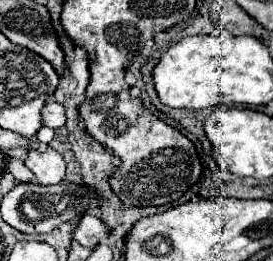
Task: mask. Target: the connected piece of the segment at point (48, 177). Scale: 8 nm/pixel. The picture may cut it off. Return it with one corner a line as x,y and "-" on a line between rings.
31,149
25,165
35,173
37,183
41,185
59,185
67,169
65,159
53,149

